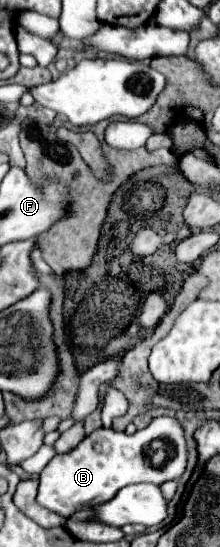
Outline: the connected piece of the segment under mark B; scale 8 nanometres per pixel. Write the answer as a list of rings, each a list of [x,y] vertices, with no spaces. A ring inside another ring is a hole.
[[[170,416],[154,418],[146,428],[128,436],[124,432],[100,428],[86,436],[74,450],[66,454],[58,454],[42,472],[40,472],[40,488],[38,502],[44,508],[56,510],[64,518],[72,516],[84,506],[98,506],[116,496],[116,492],[128,484],[152,482],[164,484],[168,480],[176,480],[184,474],[188,462],[188,444],[184,436],[184,426],[180,420]],[[156,448],[166,452],[166,464],[154,462]]]

